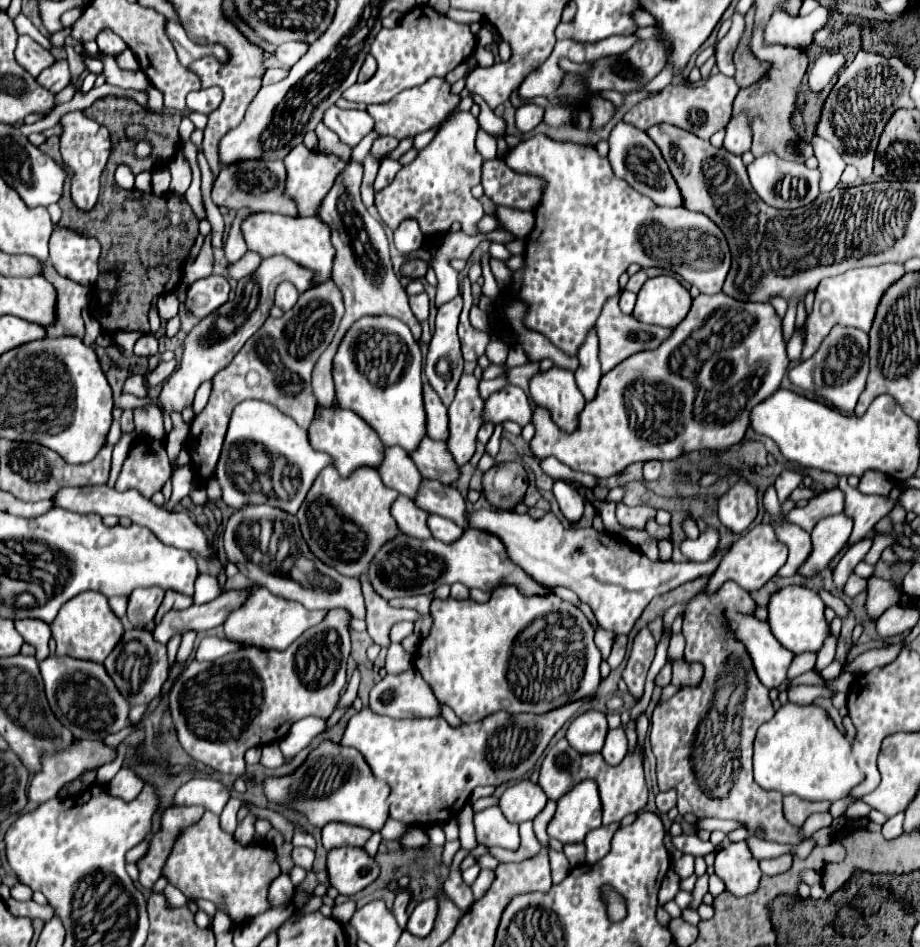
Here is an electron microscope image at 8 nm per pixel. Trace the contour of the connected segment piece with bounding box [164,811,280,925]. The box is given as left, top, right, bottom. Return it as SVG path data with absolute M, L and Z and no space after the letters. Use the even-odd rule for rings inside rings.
M206 811L196 827L188 827L176 841L166 865L164 875L188 899L208 899L214 905L224 905L228 917L240 925L246 919L264 913L268 905L268 887L280 875L280 865L274 863L274 851L268 847L244 847L232 835L224 833L218 815Z

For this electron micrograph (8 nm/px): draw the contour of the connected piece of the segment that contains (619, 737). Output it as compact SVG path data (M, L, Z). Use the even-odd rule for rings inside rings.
M622 727L618 729L610 729L608 731L608 739L604 743L604 751L602 751L602 757L606 759L606 763L610 765L618 765L628 753L628 739L626 739L626 733Z

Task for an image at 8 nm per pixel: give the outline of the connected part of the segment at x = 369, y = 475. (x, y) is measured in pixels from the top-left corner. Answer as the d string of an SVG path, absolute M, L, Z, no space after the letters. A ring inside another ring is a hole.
M326 467L312 485L312 491L296 517L304 541L322 563L328 563L330 567L334 565L342 575L360 577L368 575L374 555L400 533L390 513L396 499L398 491L384 487L378 471L366 467L356 471L352 479L344 479L334 467Z

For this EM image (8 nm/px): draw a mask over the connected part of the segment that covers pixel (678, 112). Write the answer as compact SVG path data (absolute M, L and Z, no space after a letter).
M722 73L712 75L706 83L698 85L698 87L668 85L660 93L644 99L636 107L632 107L624 115L624 121L642 131L646 131L648 127L658 125L658 123L670 123L670 125L676 125L680 129L686 129L686 131L698 135L700 139L710 139L716 131L726 129L726 125L732 117L732 103L734 103L734 97L738 95L738 91L740 91L740 87L736 85L736 79L726 77Z

